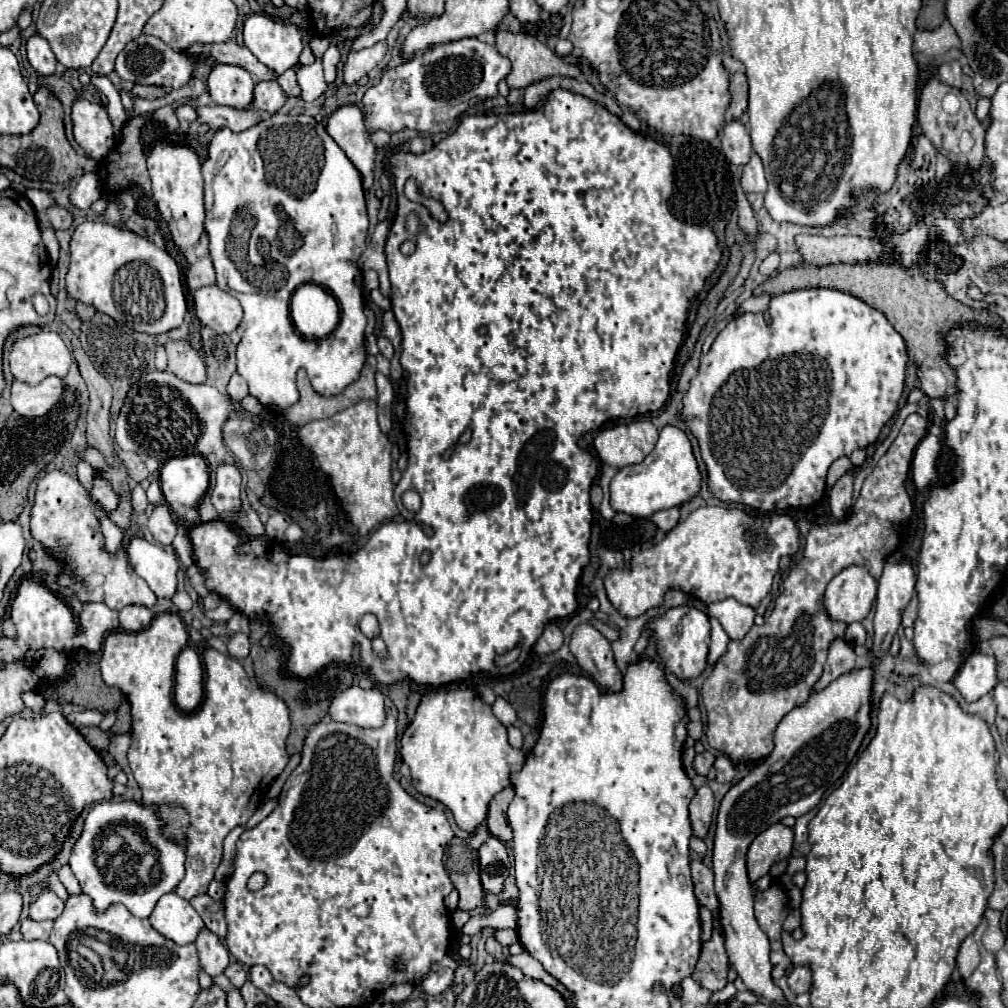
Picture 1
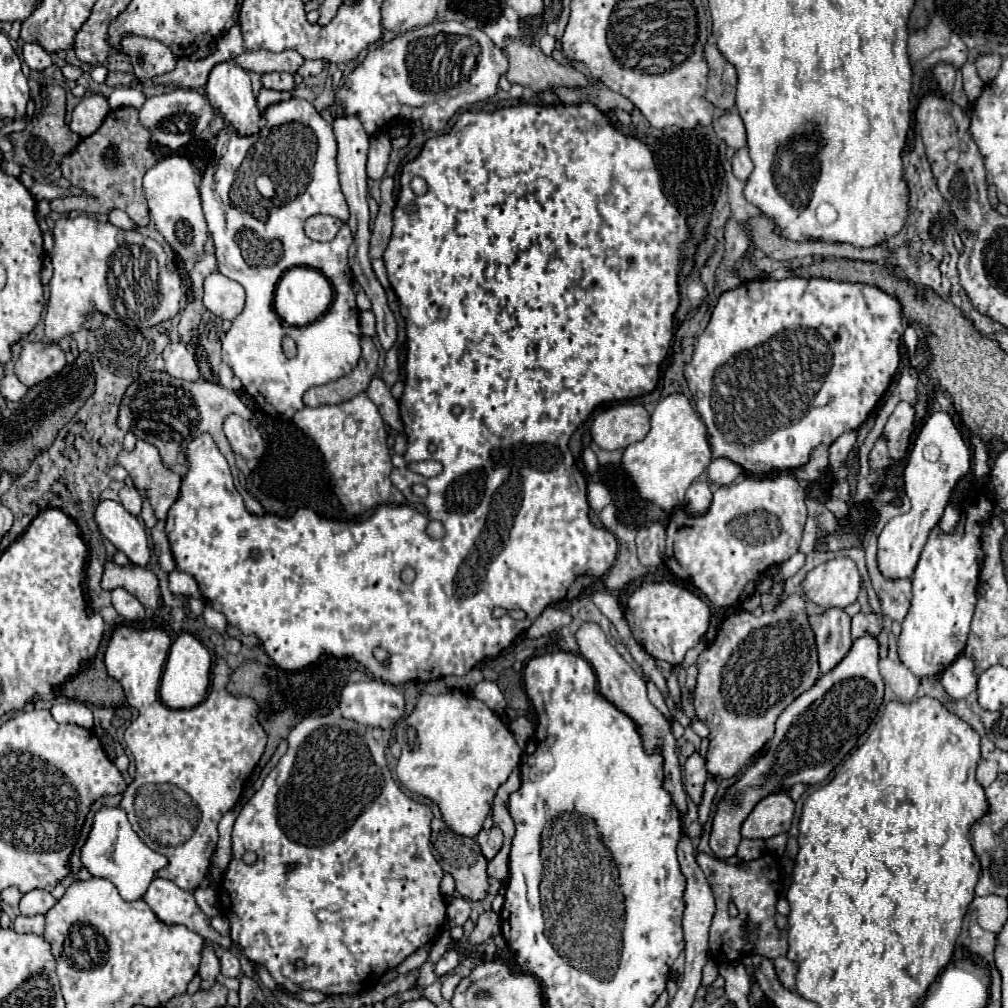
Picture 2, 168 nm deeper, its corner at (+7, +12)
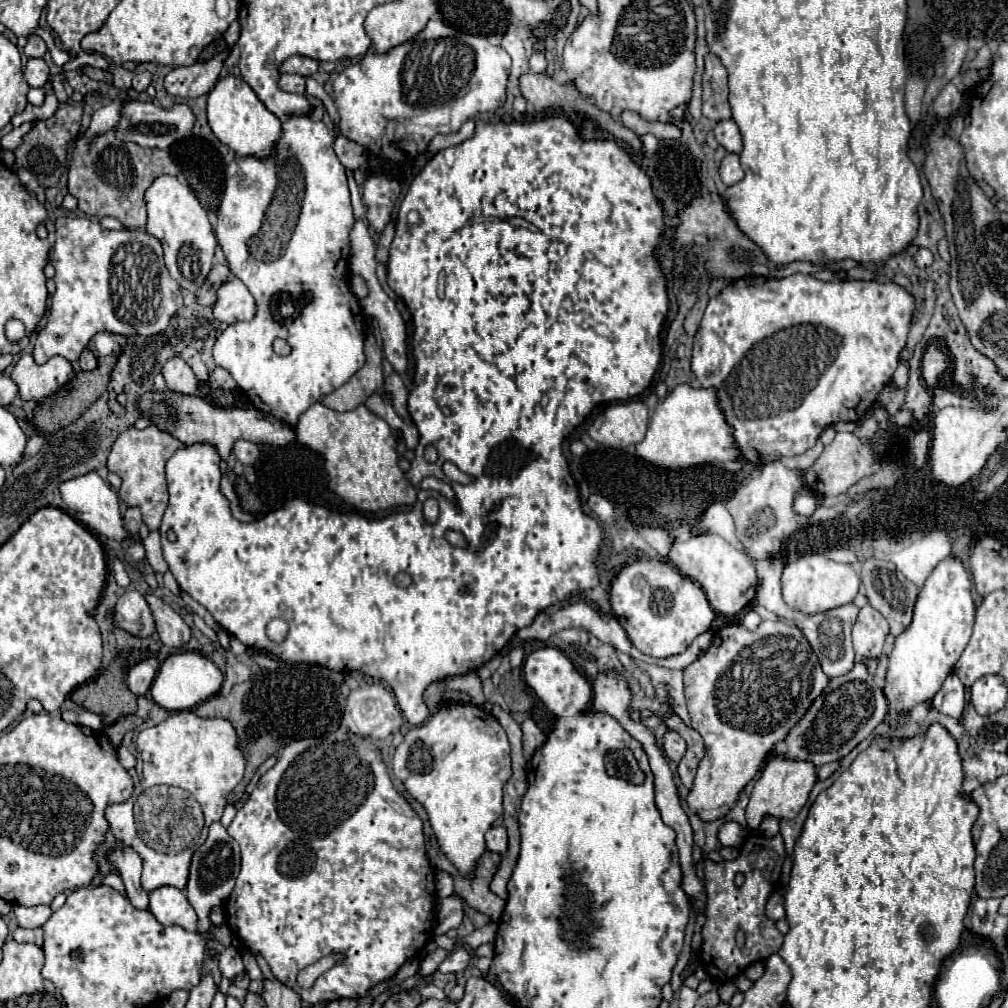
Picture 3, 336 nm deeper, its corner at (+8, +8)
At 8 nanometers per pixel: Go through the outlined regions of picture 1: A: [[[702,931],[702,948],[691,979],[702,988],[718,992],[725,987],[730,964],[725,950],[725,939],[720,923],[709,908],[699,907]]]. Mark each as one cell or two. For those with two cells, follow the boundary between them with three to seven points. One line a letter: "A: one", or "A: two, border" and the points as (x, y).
A: two, border (713, 916), (711, 918), (710, 937), (702, 942)

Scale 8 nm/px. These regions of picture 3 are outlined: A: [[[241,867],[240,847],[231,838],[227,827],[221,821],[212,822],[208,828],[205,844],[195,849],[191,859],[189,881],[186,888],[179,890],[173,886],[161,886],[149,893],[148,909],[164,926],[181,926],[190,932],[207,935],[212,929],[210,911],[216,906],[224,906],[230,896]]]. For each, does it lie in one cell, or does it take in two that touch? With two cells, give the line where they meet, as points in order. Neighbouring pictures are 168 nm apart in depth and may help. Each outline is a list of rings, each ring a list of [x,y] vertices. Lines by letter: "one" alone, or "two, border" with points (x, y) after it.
A: two, border (185, 890), (186, 898), (196, 913), (198, 931)

